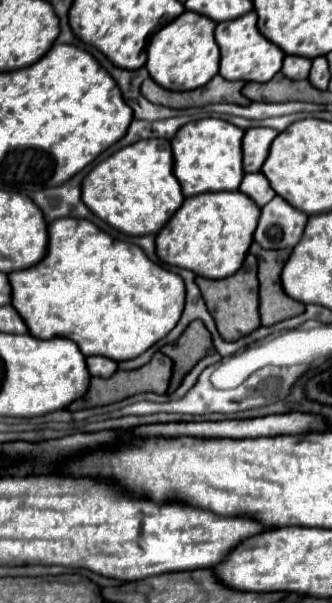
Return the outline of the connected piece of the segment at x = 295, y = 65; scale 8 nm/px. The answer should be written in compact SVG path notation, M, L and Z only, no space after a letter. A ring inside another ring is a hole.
M284 56L282 72L290 80L302 80L302 78L308 78L310 66L312 66L312 60L306 60L304 56Z

